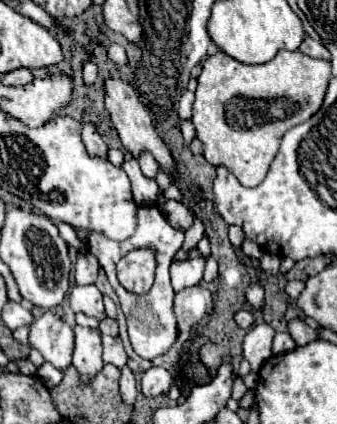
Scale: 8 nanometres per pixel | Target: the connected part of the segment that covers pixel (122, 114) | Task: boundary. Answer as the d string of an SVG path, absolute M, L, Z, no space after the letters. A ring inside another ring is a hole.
M107 78L107 80L105 80L105 110L109 112L111 122L113 122L113 126L117 128L123 146L125 146L135 158L139 156L141 150L149 150L149 152L155 156L155 160L159 162L159 166L163 166L165 172L171 176L171 168L173 168L171 152L169 152L169 148L165 146L165 142L159 138L159 134L155 132L155 126L153 126L153 120L151 120L151 116L149 116L149 110L141 104L139 94L131 88L131 84L127 84L127 82L121 80L121 78Z

